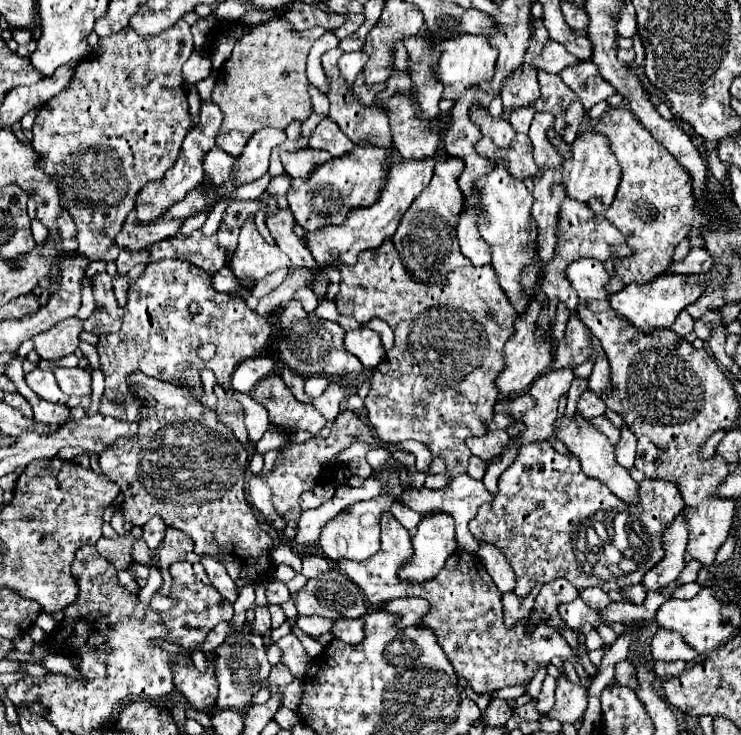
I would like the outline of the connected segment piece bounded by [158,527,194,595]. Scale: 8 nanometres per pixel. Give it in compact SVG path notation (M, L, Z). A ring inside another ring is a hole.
M172 527L166 529L166 537L160 545L160 553L158 553L158 569L162 571L164 577L164 585L160 589L162 595L168 595L168 587L170 587L170 565L176 561L184 561L186 553L194 551L194 543L192 539L188 539L188 535L184 535L182 531L176 531Z

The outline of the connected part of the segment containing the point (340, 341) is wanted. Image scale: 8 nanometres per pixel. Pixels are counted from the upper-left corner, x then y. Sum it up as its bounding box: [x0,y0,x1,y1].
[278,299,362,377]

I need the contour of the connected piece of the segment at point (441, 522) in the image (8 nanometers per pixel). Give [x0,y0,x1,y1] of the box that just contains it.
[398,515,456,583]

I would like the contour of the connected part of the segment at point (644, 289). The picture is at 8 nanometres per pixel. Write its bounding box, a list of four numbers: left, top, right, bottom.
[610,273,712,333]

